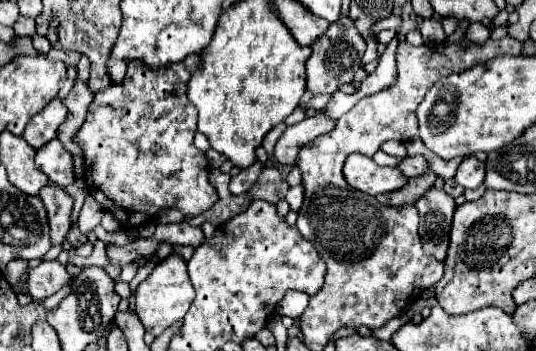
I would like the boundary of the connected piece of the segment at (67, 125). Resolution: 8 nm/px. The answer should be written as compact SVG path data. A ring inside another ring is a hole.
M86 56L80 58L78 66L76 66L78 78L76 84L72 86L70 94L64 100L64 106L68 108L68 116L66 122L58 128L58 140L62 142L62 146L72 154L72 156L84 156L82 148L72 140L74 134L80 130L84 118L86 118L86 110L90 106L90 102L94 100L94 94L88 88L88 76L90 76L90 62Z

